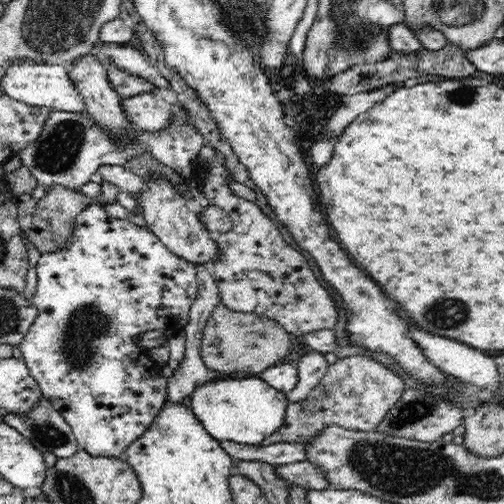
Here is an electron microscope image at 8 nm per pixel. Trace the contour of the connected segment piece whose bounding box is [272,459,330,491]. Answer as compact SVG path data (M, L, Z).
M308 461L295 462L274 467L274 473L288 483L298 483L300 486L310 488L312 491L328 489L328 477L322 471L322 467Z

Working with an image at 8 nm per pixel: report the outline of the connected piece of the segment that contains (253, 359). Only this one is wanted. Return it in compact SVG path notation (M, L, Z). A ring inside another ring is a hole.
M221 303L214 308L203 328L201 359L208 369L223 374L223 378L257 376L279 364L290 352L292 338L276 319L268 315L232 311Z

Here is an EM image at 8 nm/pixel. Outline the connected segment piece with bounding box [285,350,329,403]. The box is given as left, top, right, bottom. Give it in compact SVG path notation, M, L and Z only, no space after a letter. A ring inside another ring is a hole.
M312 350L307 355L303 355L297 363L298 382L294 390L290 390L285 397L290 403L304 400L309 392L317 386L328 370L328 362L324 354Z

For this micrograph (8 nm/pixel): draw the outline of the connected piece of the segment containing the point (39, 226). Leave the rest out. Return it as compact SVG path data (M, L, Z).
M52 186L50 190L44 190L38 202L38 210L34 212L30 230L26 232L29 242L41 254L44 254L45 251L56 252L56 250L62 250L64 244L74 234L75 218L89 206L91 200L85 194L81 193L80 190L71 190L64 186Z

